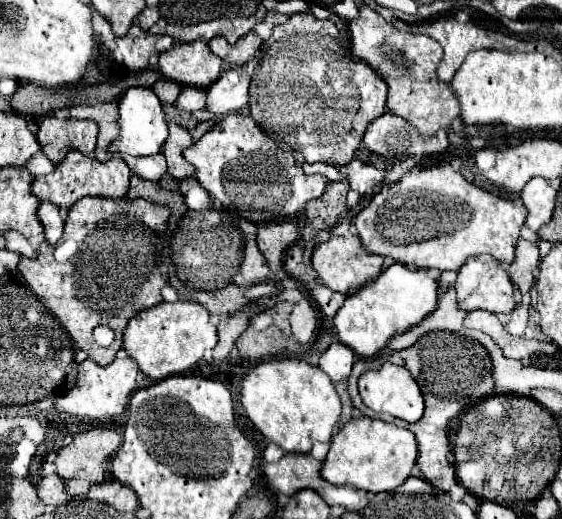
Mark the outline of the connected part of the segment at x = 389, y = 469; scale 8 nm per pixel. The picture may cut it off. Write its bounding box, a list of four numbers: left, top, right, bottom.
[322,417,416,493]

